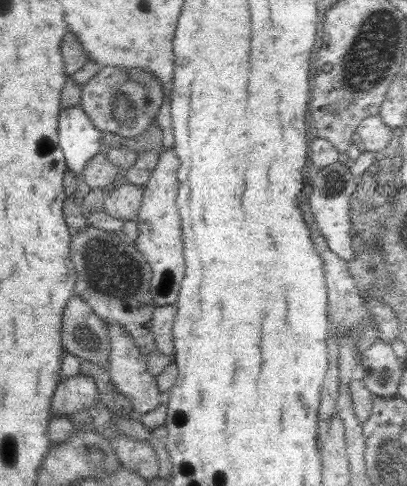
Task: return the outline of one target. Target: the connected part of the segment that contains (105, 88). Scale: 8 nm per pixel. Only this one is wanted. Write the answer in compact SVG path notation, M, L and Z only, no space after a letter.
M99 67L99 71L81 87L81 107L91 119L93 127L103 133L123 137L139 137L155 121L163 105L163 89L157 77L145 69L125 67Z

